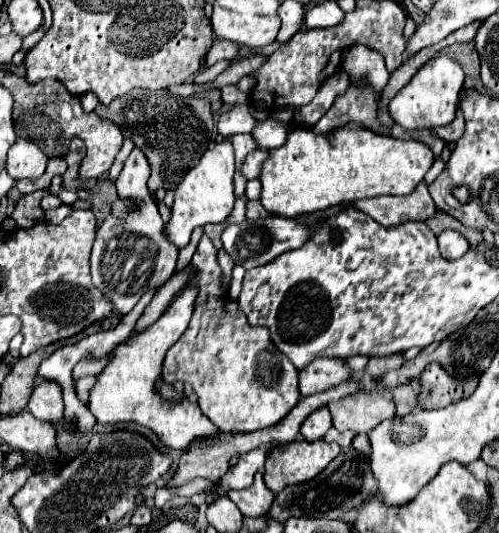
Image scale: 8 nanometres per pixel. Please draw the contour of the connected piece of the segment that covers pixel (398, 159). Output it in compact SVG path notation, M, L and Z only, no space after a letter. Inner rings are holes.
M346 124L330 130L330 134L316 134L306 128L296 128L288 134L286 142L280 148L268 150L268 158L264 160L262 172L258 176L262 184L260 204L272 216L296 218L296 216L312 214L316 210L326 210L342 202L352 202L352 200L374 198L382 194L406 196L420 184L420 180L424 178L432 162L434 162L434 154L422 142L382 136L382 134L370 132L362 124Z

